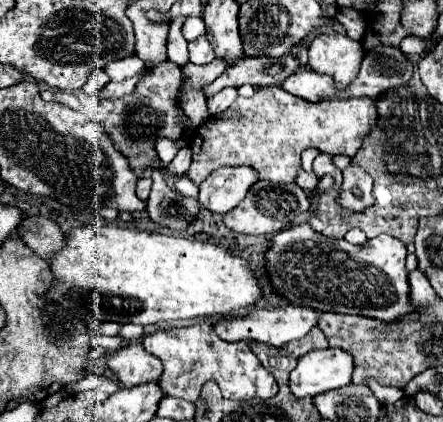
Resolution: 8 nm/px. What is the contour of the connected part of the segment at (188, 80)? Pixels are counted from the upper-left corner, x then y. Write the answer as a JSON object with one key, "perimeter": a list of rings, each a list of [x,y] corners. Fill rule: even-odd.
{"perimeter":[[[211,61],[207,65],[187,63],[181,67],[183,85],[177,95],[177,105],[195,123],[195,127],[205,123],[205,119],[209,119],[209,113],[205,111],[203,87],[215,81],[225,69],[227,69],[225,63],[217,63],[217,61]]]}

